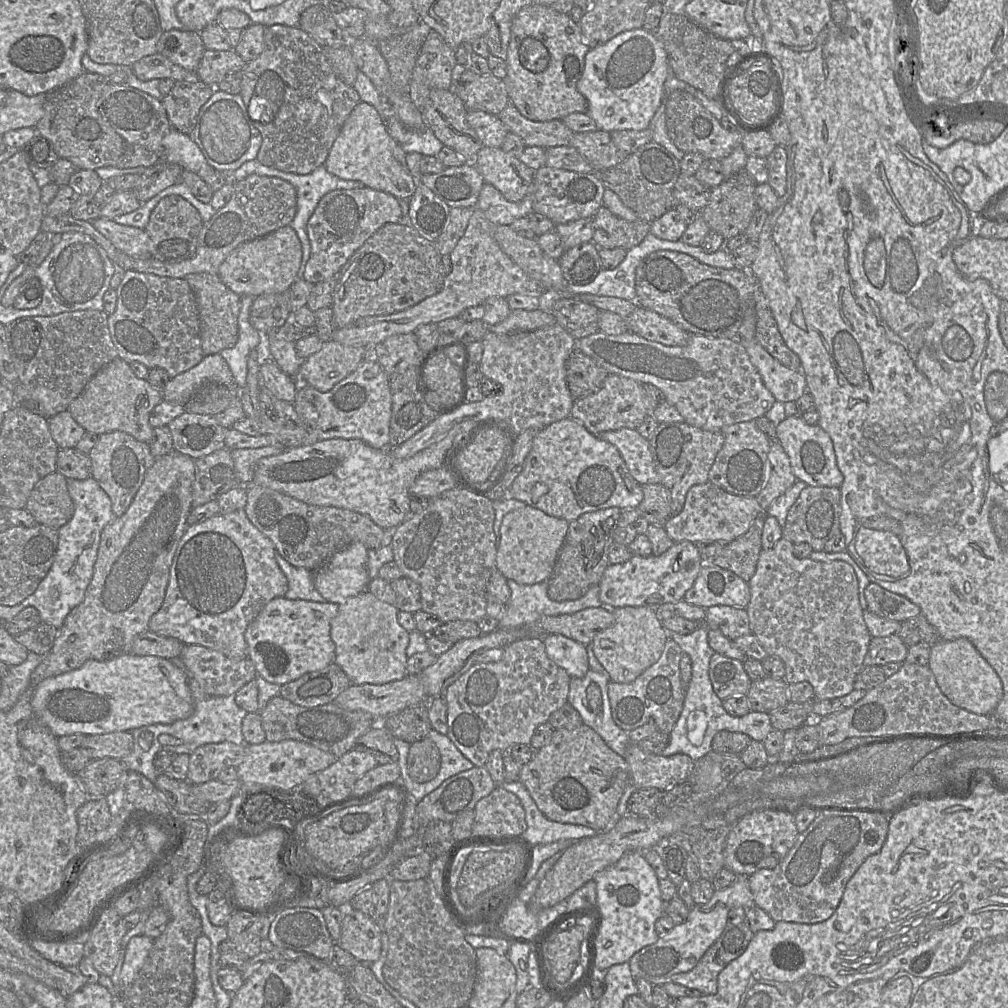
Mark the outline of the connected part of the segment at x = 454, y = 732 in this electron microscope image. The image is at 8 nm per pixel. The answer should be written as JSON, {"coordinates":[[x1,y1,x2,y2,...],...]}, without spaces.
{"coordinates":[[524,638,514,641,504,647,504,654,501,660,488,663,475,663,456,681,454,681,444,692,443,696,447,703,448,737,458,748,458,750,470,760,474,766,483,767,487,762,489,754,493,750,508,751,514,744,530,744,533,733,538,725,548,722,550,715,568,702,570,685,569,674,561,667,556,665,545,651,543,638]]}

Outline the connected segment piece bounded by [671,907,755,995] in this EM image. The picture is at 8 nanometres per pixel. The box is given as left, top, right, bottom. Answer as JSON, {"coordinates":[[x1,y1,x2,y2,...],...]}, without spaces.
{"coordinates":[[735,907,728,913,727,923,719,938,709,947,697,965,688,972,671,976,671,981,697,990,701,995,713,995,718,990,718,976,720,972,732,961,739,958,747,949,755,933,750,929,744,907]]}

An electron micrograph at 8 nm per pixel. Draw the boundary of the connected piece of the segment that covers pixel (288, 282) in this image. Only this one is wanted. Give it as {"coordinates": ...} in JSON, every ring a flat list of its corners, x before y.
{"coordinates":[[284,226,261,238,241,243,223,261,218,270,221,281,239,296,258,297,290,289,298,276,302,245,293,228]]}

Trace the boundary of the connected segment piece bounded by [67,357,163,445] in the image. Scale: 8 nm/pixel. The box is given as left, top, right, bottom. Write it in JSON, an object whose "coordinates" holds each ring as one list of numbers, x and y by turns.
{"coordinates":[[116,357,95,374,67,410,87,433,102,435,122,431,149,445,153,435,149,417,162,399,160,390,151,385,147,379,138,378,133,373,130,363]]}

